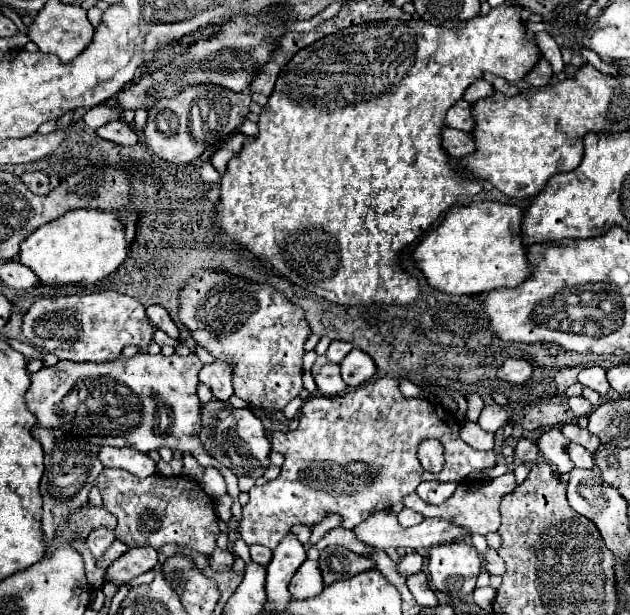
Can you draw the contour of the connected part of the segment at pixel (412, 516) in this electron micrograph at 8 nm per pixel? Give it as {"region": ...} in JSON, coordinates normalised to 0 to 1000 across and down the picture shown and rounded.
{"region":[[[640,826],[640,829],[630,836],[630,842],[633,842],[633,852],[637,852],[640,859],[668,852],[668,849],[675,846],[668,836],[662,836],[662,833],[656,833],[656,829],[646,829],[646,826]]]}

